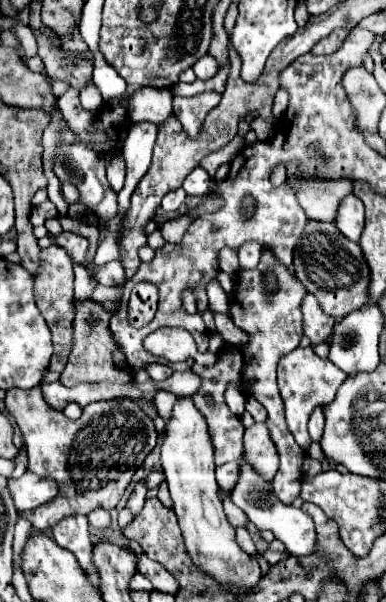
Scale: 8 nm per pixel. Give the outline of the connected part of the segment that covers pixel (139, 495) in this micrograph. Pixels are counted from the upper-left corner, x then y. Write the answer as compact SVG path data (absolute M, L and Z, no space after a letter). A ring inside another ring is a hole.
M145 479L137 481L137 489L133 489L133 493L127 499L127 507L137 515L143 509L145 503L145 495L147 495L147 487L145 487Z

